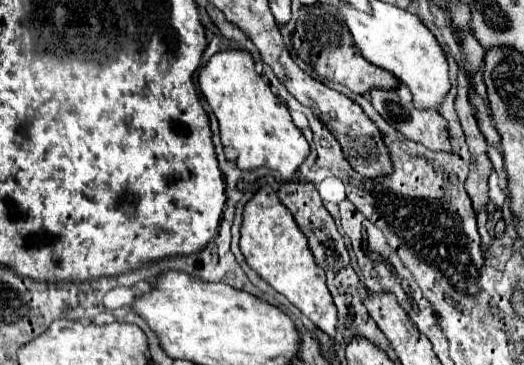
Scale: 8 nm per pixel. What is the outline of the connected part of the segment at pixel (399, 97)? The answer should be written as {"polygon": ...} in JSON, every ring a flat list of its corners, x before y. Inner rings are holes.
{"polygon":[[399,85,397,89,393,91,381,91,381,89,373,89,369,93,371,97,371,105,379,111,379,115,383,115,387,119,387,123,391,123,401,135,405,135,407,139,411,141,417,141,421,145,425,145,427,149,431,151,445,151,445,153,451,153,451,135,447,131,447,121,437,113,437,111,417,111,413,107,413,101,411,101,411,95,409,95,409,89,405,85]]}

